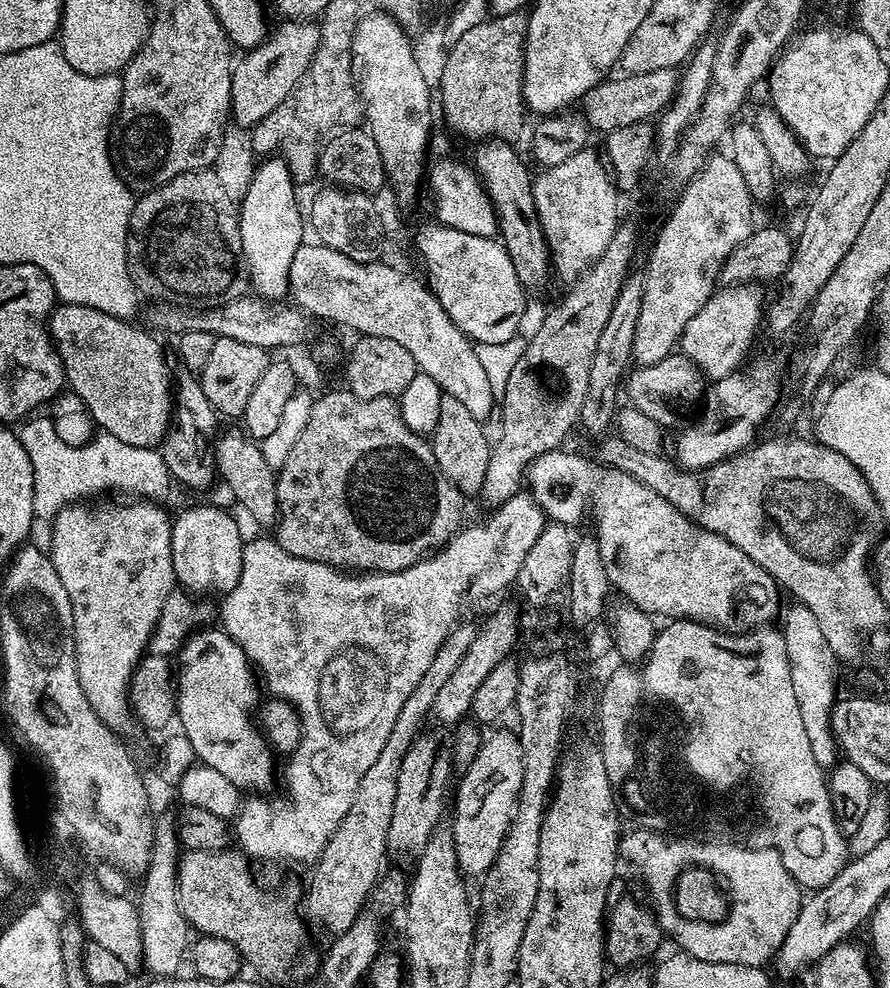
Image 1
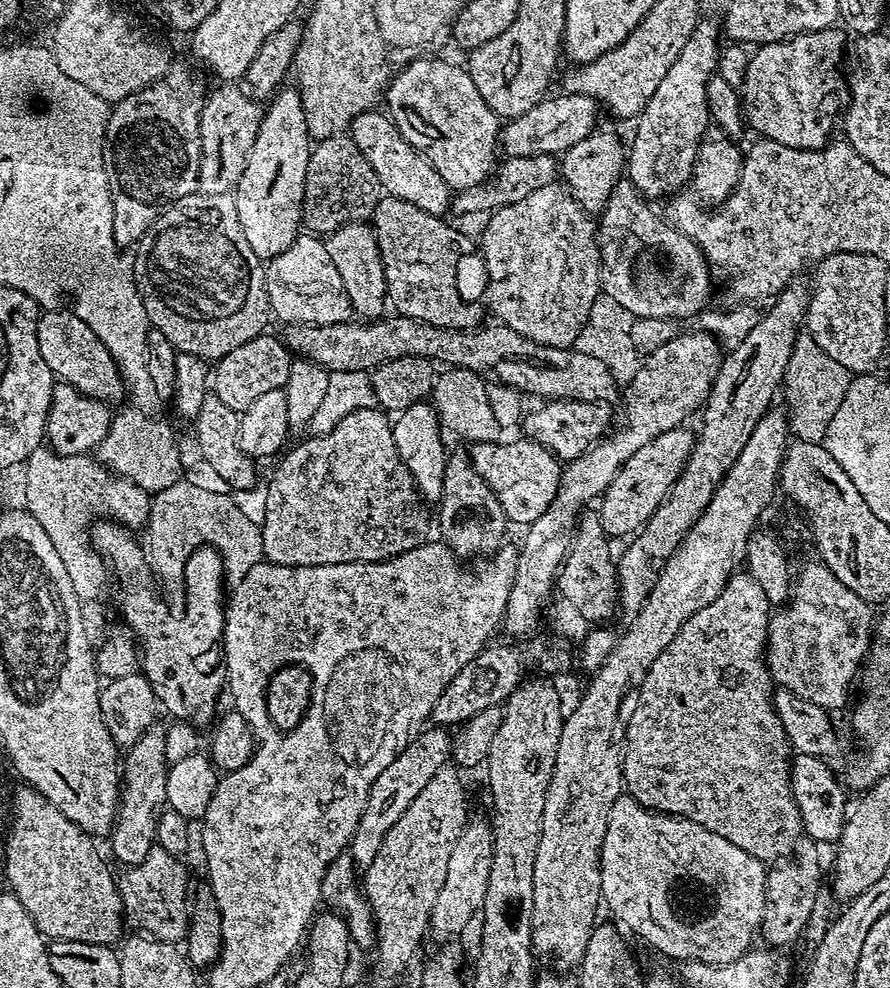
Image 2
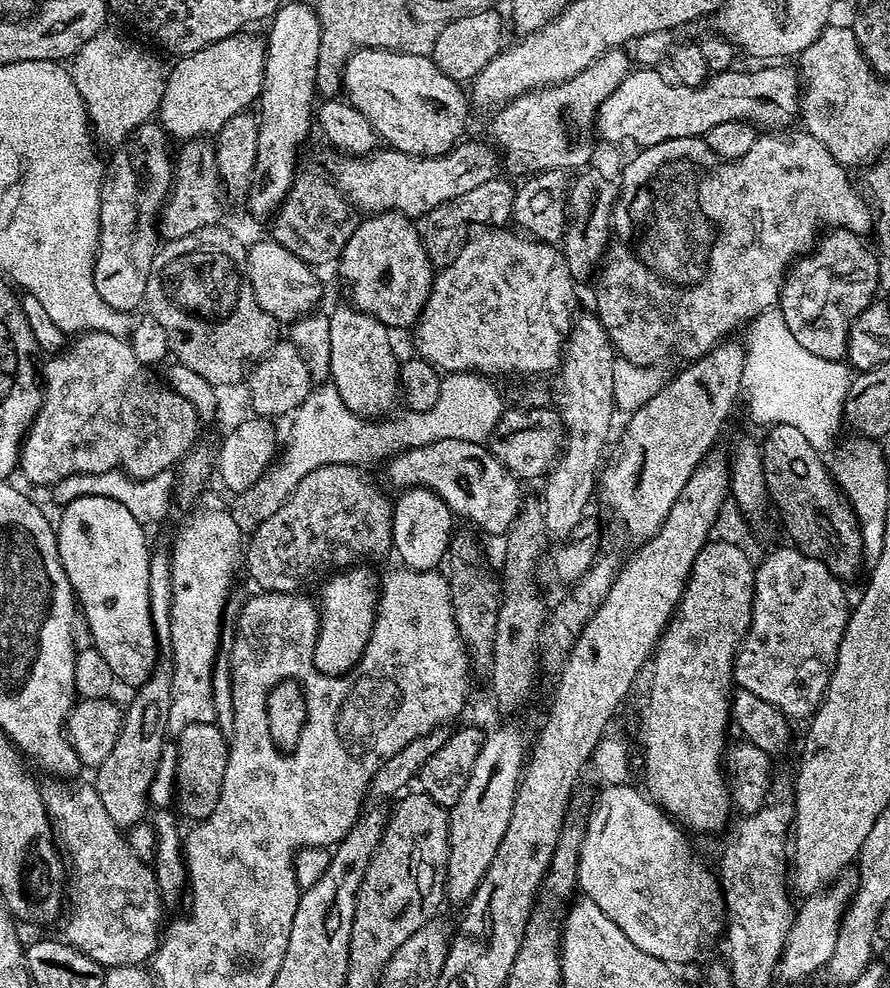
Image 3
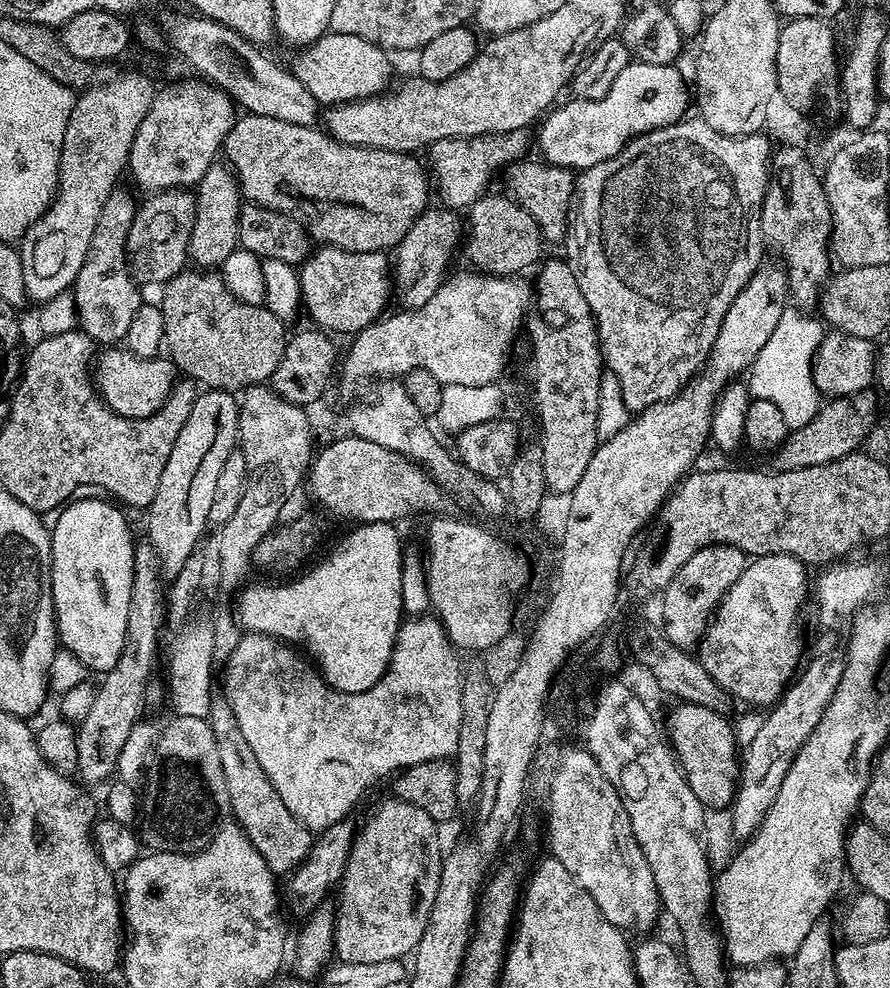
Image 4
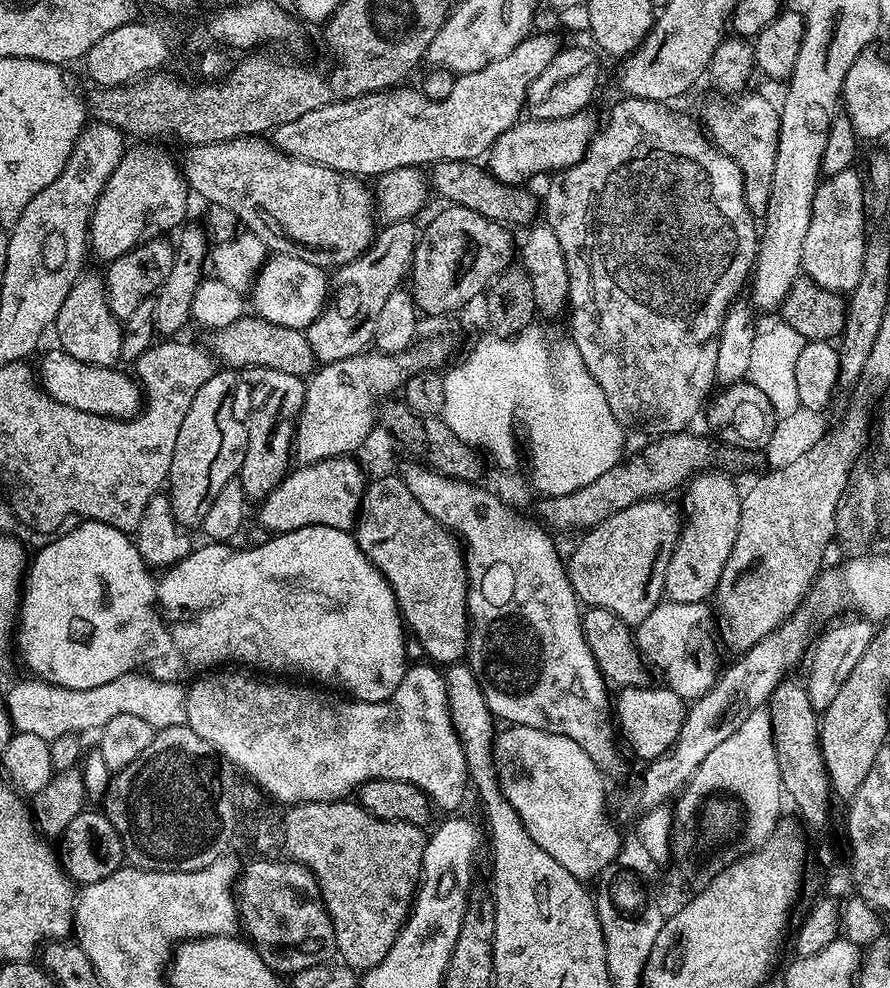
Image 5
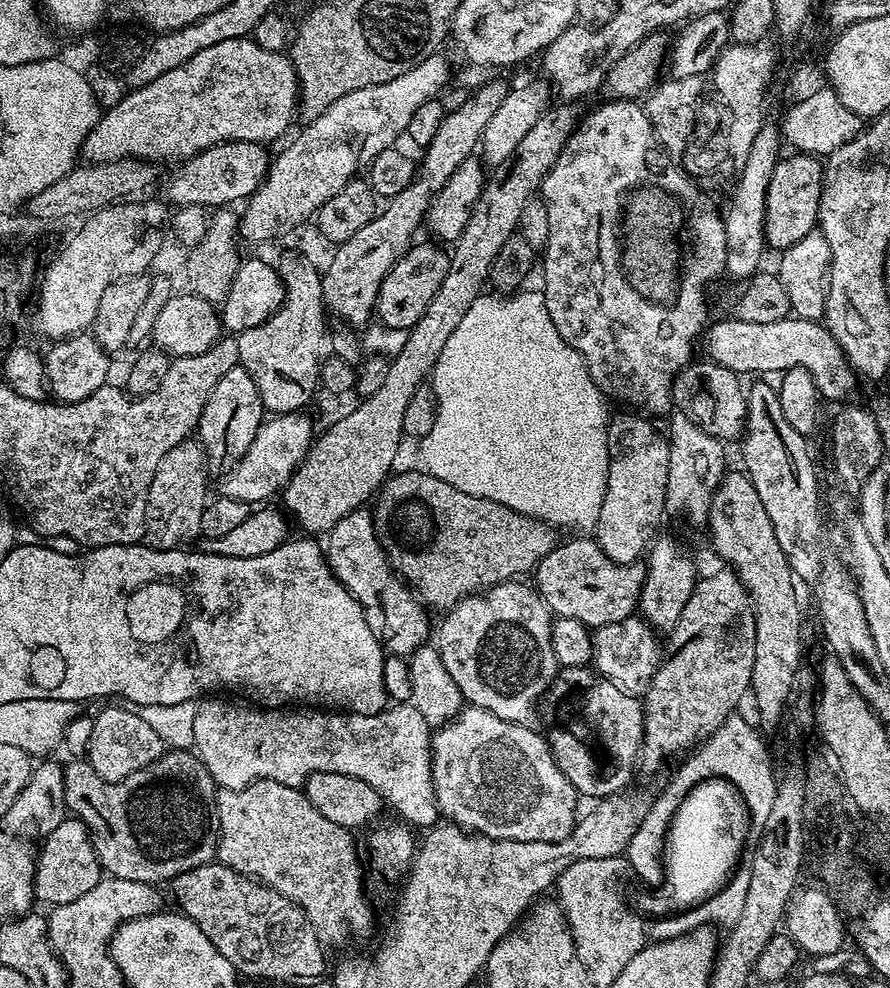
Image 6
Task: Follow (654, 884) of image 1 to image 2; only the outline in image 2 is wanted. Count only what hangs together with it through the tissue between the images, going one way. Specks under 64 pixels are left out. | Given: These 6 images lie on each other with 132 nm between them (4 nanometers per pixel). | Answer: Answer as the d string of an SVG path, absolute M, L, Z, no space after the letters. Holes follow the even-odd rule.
M621 794L610 810L606 838L600 851L600 895L603 903L606 908L608 904L609 910L617 916L615 919L629 933L637 932L650 947L657 948L672 960L729 964L745 956L753 947L752 939L755 936L757 939L764 922L767 881L765 861L746 854L746 850L738 850L738 846L722 838L722 834L714 834L698 826L698 822L685 820L683 816L665 816L659 811L648 811L627 794ZM680 872L696 872L700 880L708 880L708 884L720 892L720 912L716 912L708 924L684 928L684 924L676 924L676 920L672 920L672 912L668 912L668 904L664 904L664 884L668 884L672 876L680 876Z

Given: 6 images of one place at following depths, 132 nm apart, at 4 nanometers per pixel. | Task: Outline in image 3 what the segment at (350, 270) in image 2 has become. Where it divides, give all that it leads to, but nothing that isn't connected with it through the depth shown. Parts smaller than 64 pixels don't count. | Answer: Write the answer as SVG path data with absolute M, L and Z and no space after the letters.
M355 306L330 312L330 382L342 394L354 414L376 418L395 406L401 395L400 366L392 349L393 333L378 318L361 312Z

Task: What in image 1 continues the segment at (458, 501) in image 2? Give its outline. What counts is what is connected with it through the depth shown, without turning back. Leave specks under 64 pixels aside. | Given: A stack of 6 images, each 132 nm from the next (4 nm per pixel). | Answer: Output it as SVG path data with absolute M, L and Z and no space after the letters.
M443 395L440 402L440 416L430 443L433 447L435 460L439 469L463 495L470 496L479 493L481 484L485 480L486 466L489 465L491 439L488 440L485 425L474 418L469 409L459 400Z

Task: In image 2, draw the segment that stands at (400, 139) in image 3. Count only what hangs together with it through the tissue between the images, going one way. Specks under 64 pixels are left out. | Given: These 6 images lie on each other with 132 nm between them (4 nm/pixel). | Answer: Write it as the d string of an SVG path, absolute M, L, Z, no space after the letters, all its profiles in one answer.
M421 56L393 76L384 102L401 136L425 157L453 191L476 187L495 173L502 124L478 93L465 67Z

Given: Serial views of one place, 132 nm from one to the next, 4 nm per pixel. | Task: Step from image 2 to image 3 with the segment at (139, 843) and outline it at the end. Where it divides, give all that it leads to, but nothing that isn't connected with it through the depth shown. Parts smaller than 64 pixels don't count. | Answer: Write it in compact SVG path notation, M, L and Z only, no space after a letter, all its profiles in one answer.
M161 659L156 671L146 678L141 688L131 693L132 701L123 709L124 721L118 734L118 742L114 742L114 750L106 754L106 762L95 769L94 787L98 798L102 798L102 806L106 806L106 814L121 830L133 828L149 815L149 792L154 782L155 771L158 770L159 755L169 735L167 723L170 713L170 692L172 678L171 659Z

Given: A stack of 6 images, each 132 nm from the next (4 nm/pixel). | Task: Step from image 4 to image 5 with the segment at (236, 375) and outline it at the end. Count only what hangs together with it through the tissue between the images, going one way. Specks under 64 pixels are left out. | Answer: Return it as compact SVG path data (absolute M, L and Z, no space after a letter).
M245 314L240 319L230 322L225 328L215 329L209 336L212 337L206 344L213 357L221 365L232 370L273 368L282 370L282 374L308 378L318 368L314 350L310 350L310 342L303 331L275 325L274 322L266 321L257 314Z

